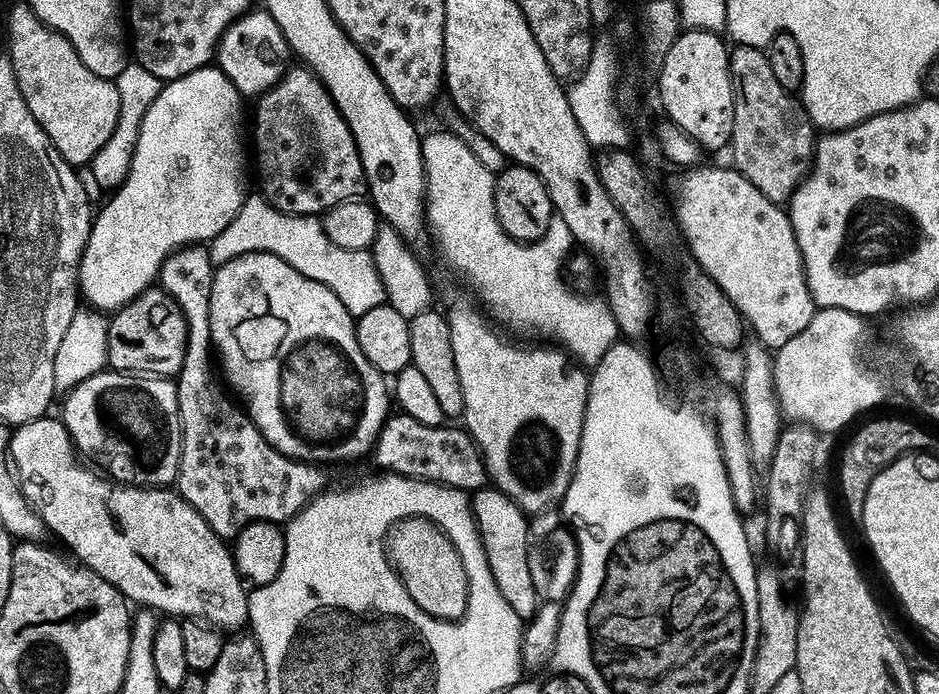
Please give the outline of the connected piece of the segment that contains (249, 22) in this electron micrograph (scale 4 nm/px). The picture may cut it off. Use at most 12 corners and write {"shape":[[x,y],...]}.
{"shape":[[252,10],[224,31],[215,59],[241,97],[282,79],[290,49]]}

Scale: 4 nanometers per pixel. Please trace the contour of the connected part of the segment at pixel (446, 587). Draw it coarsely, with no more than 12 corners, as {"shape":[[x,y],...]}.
{"shape":[[433,520],[388,529],[389,564],[426,614],[459,621],[466,566]]}

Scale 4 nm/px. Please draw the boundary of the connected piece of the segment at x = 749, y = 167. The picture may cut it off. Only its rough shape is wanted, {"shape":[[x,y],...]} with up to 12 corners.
{"shape":[[764,48],[728,53],[731,163],[783,205],[818,139]]}

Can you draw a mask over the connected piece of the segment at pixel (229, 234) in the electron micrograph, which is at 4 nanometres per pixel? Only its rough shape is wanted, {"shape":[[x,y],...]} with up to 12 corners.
{"shape":[[245,199],[207,245],[213,265],[269,252],[334,290],[353,318],[385,303],[371,251],[316,216]]}

